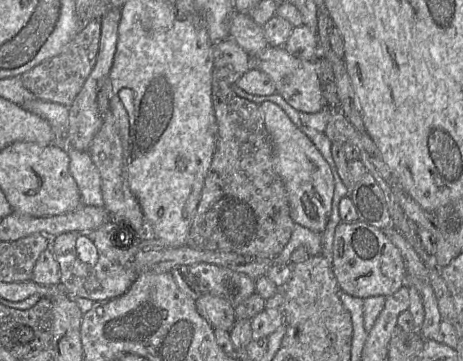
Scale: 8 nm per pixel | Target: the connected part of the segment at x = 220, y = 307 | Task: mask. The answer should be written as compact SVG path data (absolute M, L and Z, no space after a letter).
M202 294L195 301L198 313L213 327L230 331L236 322L235 311L225 299L211 294Z

